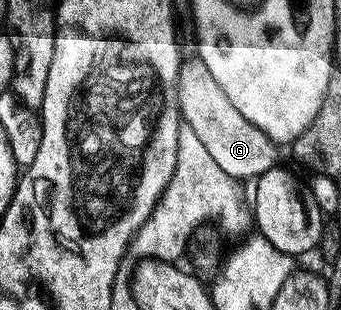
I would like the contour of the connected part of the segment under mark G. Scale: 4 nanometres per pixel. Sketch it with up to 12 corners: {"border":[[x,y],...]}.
{"border":[[197,55],[180,64],[178,101],[220,169],[253,181],[278,144],[226,101]]}

